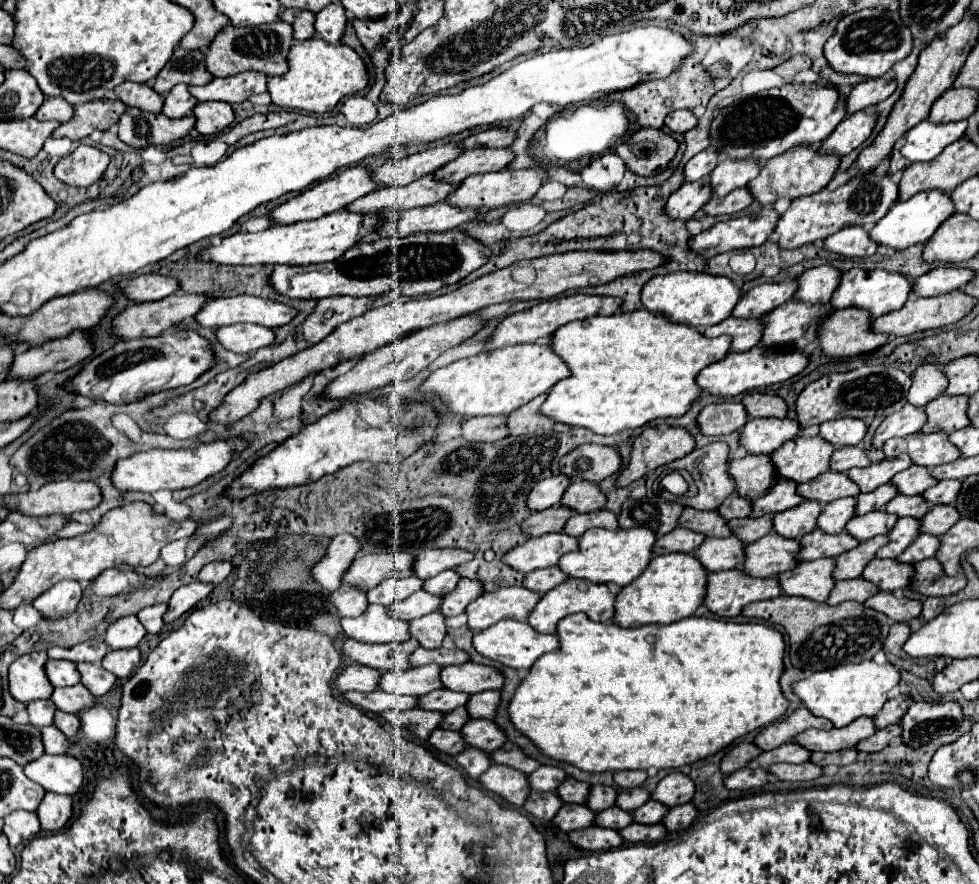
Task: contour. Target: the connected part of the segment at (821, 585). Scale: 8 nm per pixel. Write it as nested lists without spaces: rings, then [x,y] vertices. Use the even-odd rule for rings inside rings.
[[[835,558],[811,560],[805,564],[797,564],[793,570],[783,572],[779,576],[779,586],[785,596],[799,596],[813,602],[825,602],[835,580],[831,576]]]

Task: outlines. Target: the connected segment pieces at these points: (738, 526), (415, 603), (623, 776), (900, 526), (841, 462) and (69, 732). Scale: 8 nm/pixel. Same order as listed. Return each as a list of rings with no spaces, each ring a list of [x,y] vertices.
[[[763,516],[759,520],[749,520],[749,518],[731,520],[731,522],[727,522],[727,526],[735,536],[741,538],[741,542],[749,544],[771,532],[771,516]]]
[[[415,592],[409,598],[395,602],[389,606],[389,616],[397,618],[397,620],[415,620],[421,618],[425,614],[431,614],[437,610],[437,604],[441,604],[441,598],[437,596],[429,596],[427,592]]]
[[[643,770],[615,772],[613,778],[615,778],[615,784],[617,784],[619,788],[637,788],[637,786],[643,786],[643,784],[645,784],[647,772],[643,772]]]
[[[899,518],[893,530],[889,532],[889,542],[877,550],[875,558],[897,558],[919,534],[917,534],[919,520]]]
[[[837,448],[833,454],[831,454],[831,462],[829,462],[829,470],[833,472],[847,472],[851,468],[865,468],[869,466],[871,462],[867,460],[867,454],[865,450],[861,448]]]
[[[55,712],[55,718],[53,718],[53,724],[67,736],[71,738],[77,730],[79,730],[79,716],[77,714],[65,714],[65,712]]]

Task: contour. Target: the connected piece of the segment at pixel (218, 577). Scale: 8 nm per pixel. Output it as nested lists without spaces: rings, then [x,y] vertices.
[[[213,562],[199,572],[199,580],[209,584],[219,584],[229,576],[229,572],[231,572],[231,562]]]

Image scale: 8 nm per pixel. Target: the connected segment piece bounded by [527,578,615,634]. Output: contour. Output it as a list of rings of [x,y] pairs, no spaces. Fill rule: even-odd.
[[[565,580],[563,584],[551,588],[549,592],[545,592],[541,596],[541,600],[537,602],[537,606],[533,608],[533,612],[529,614],[527,622],[533,630],[541,632],[541,634],[555,634],[553,628],[557,628],[557,622],[569,614],[577,614],[577,612],[583,612],[587,614],[589,620],[595,620],[595,622],[611,622],[613,618],[613,608],[615,604],[615,590],[611,588],[601,588],[601,584],[589,584],[589,580]]]

